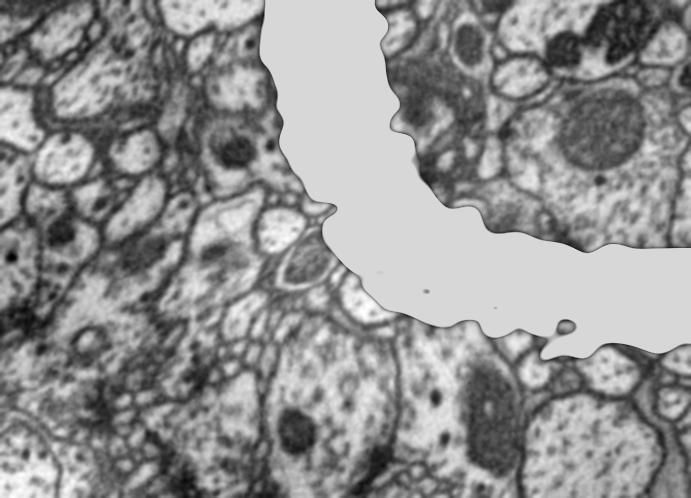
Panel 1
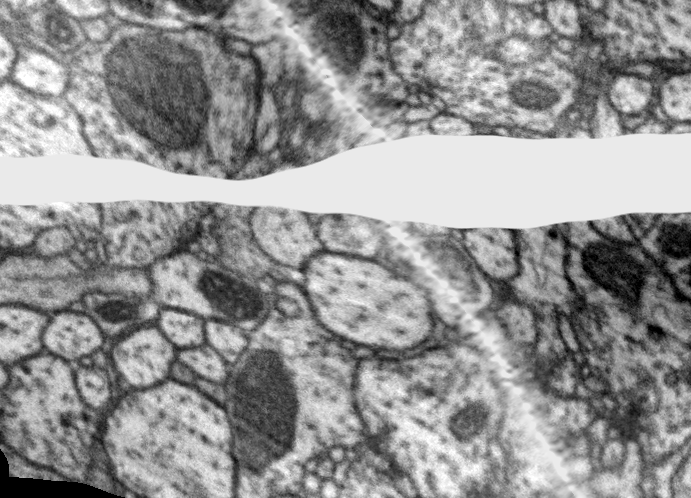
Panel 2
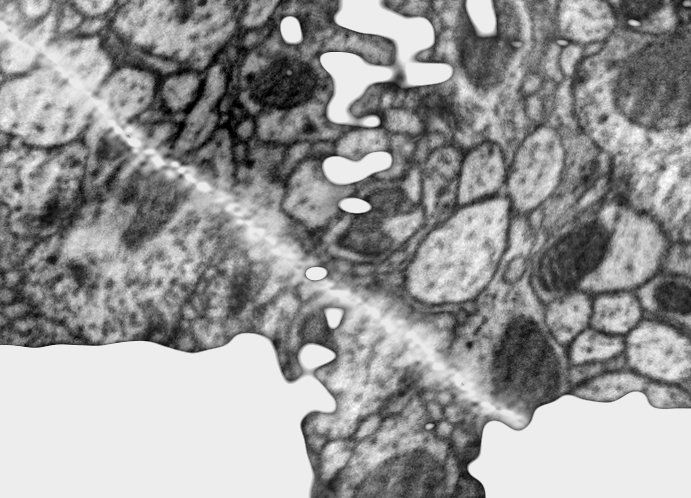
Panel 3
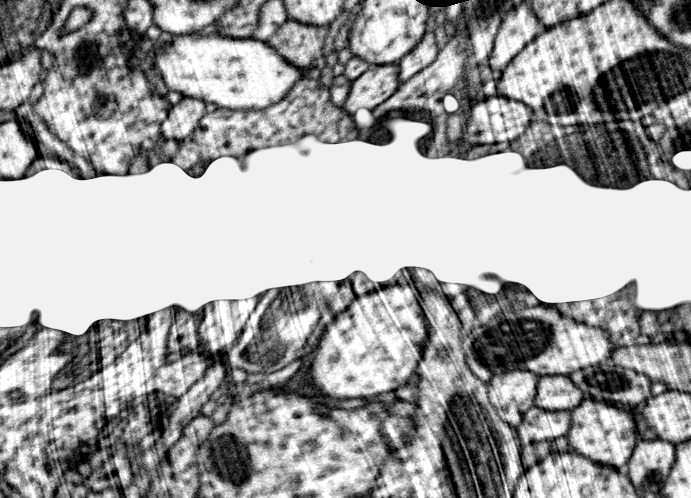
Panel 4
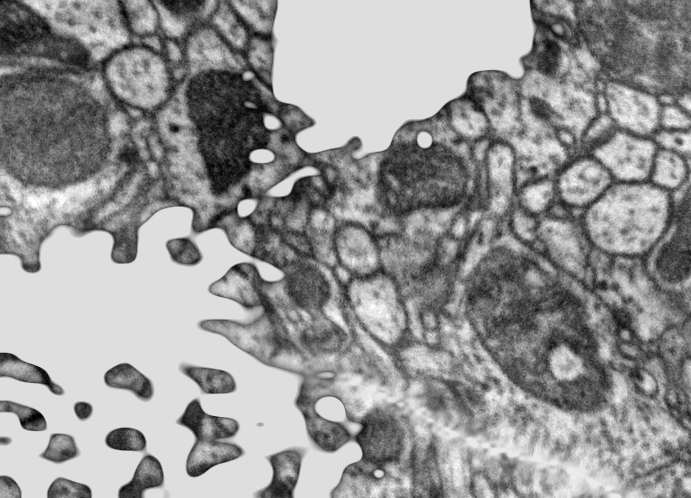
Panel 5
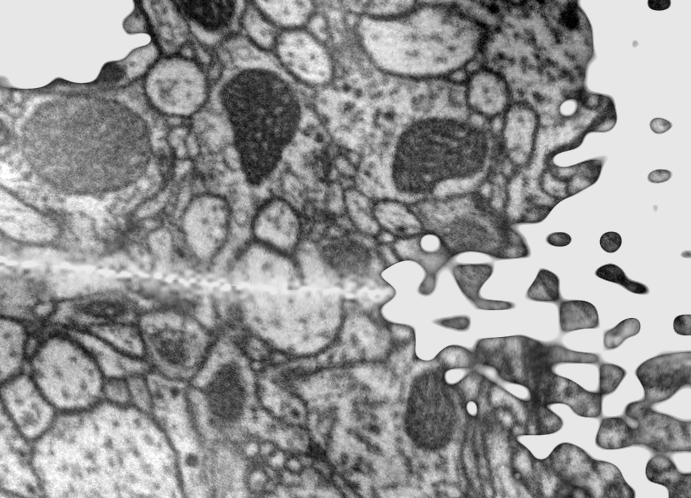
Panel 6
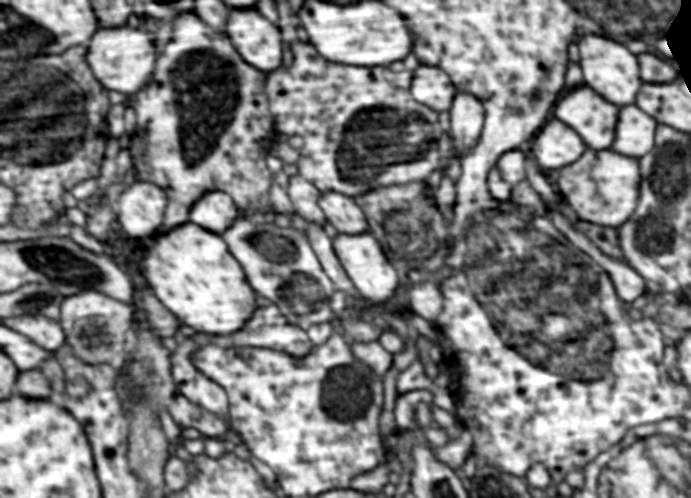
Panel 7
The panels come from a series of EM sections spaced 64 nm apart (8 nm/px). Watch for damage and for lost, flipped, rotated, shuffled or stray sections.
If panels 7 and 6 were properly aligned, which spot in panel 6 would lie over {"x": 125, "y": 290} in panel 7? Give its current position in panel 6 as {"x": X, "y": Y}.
{"x": 204, "y": 308}

